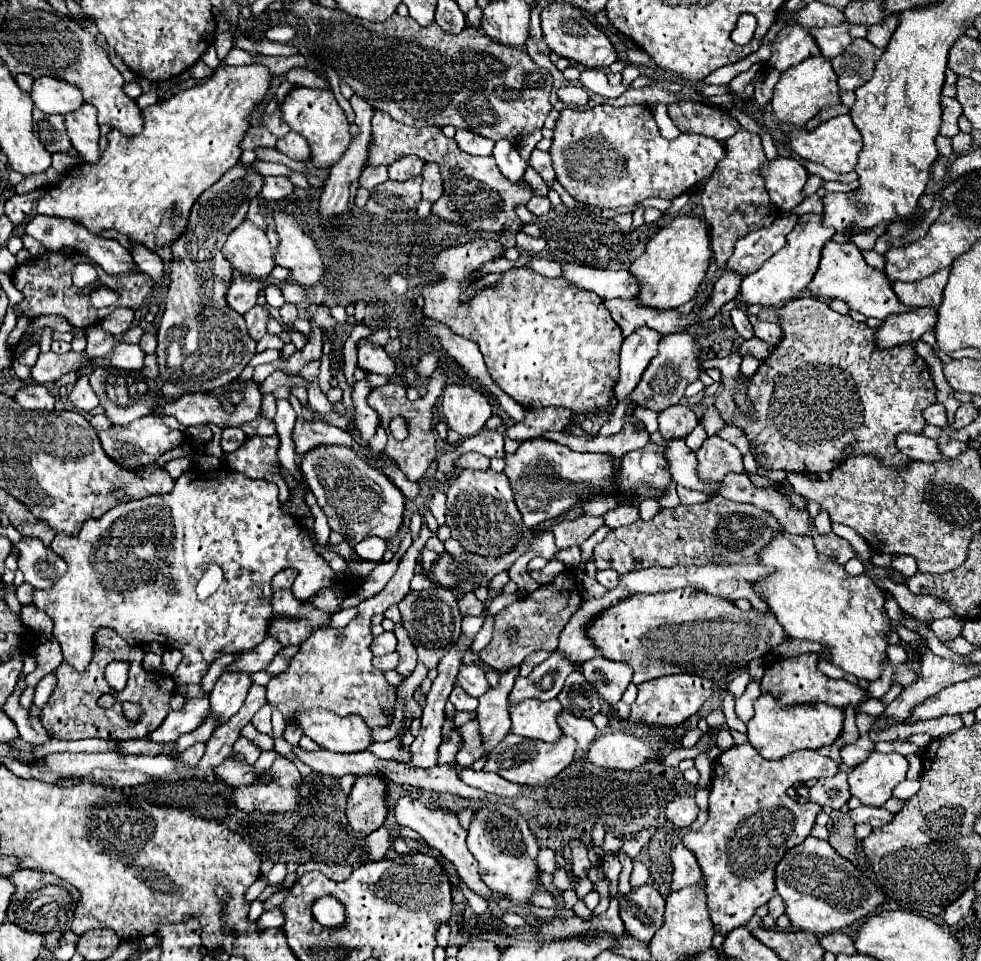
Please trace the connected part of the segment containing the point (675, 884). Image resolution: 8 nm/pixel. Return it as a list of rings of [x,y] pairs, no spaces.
[[[677,843],[673,847],[671,865],[673,865],[671,891],[677,891],[681,887],[695,885],[701,881],[701,867],[697,865],[697,857],[693,857],[693,851],[685,849],[683,843]]]

